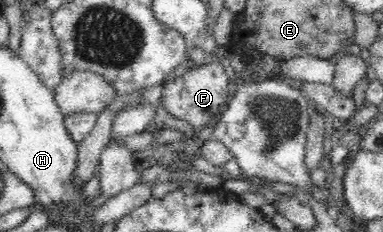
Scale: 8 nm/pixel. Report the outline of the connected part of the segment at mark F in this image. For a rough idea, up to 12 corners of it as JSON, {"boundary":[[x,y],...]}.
{"boundary":[[218,61],[167,76],[160,104],[196,130],[221,120],[232,82]]}

